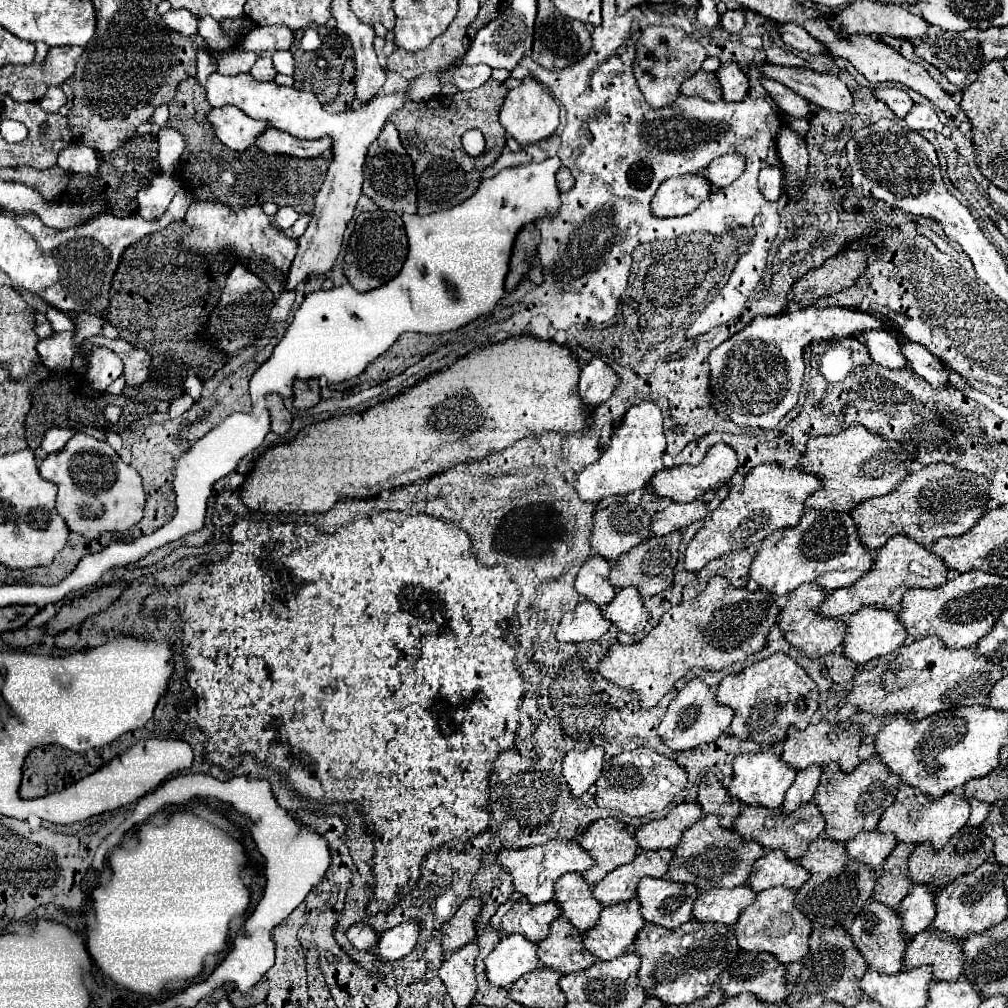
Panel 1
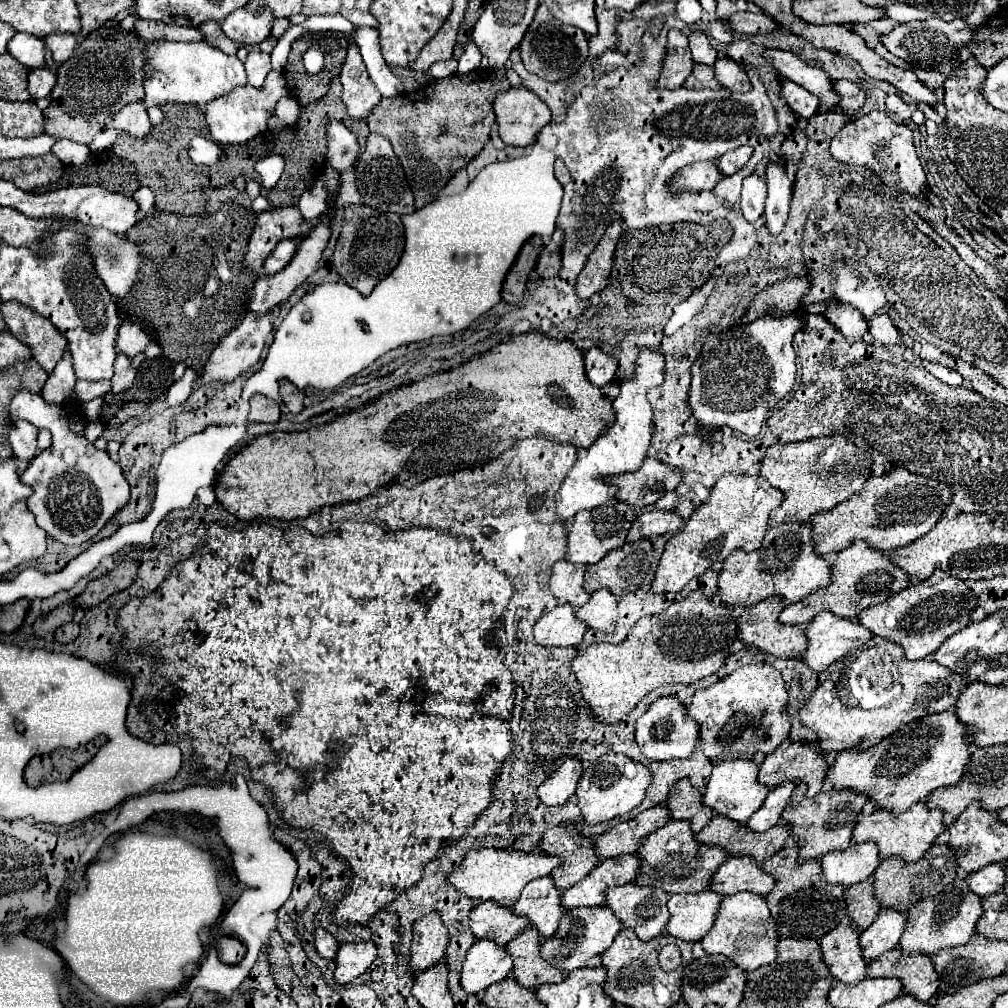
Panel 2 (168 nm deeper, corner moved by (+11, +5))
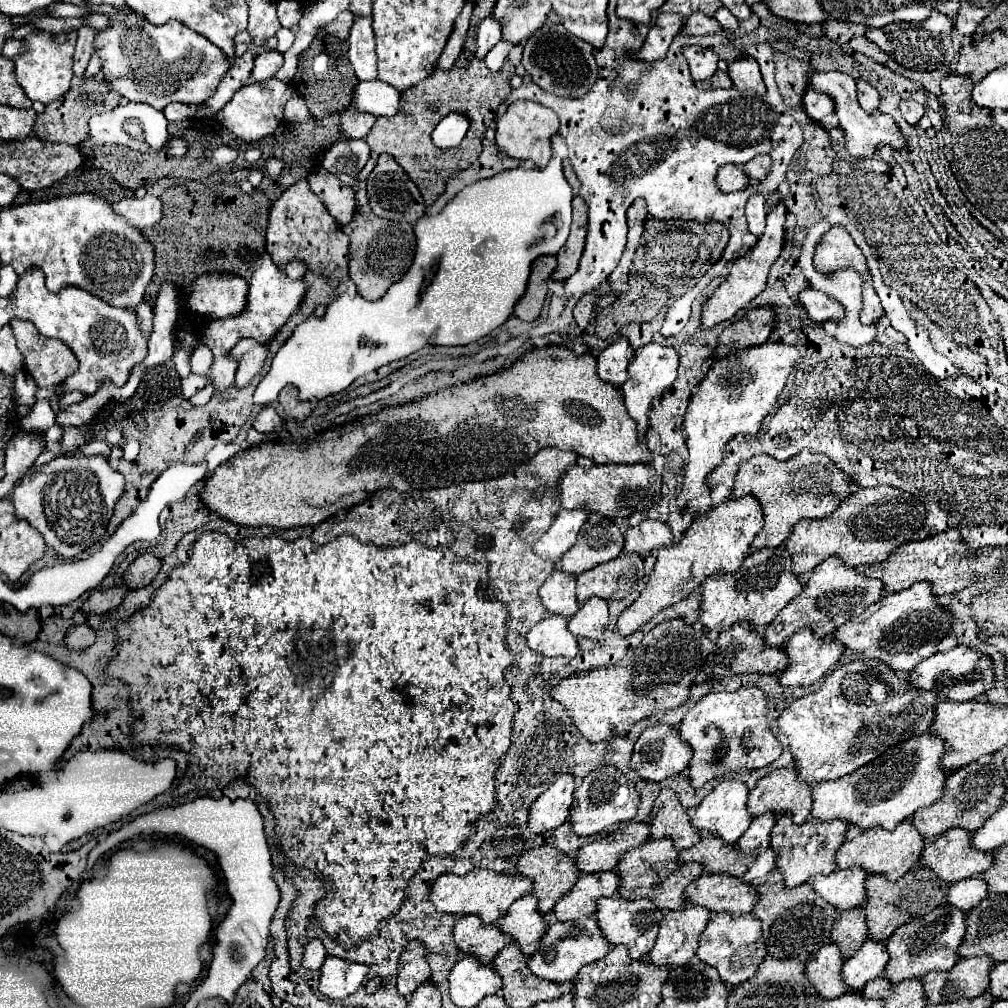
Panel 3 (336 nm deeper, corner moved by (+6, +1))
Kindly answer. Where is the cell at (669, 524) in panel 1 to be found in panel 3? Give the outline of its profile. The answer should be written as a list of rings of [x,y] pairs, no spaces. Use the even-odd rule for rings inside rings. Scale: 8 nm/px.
[[[645,520],[633,528],[627,530],[625,534],[625,546],[623,552],[635,552],[635,554],[649,554],[655,548],[669,546],[673,542],[673,534],[667,524],[659,520]]]

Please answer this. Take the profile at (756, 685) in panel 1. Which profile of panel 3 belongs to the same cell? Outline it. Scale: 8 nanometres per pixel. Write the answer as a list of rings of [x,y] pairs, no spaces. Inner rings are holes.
[[[739,688],[737,692],[709,692],[703,696],[683,718],[679,726],[679,736],[689,748],[693,750],[693,756],[689,760],[689,784],[693,788],[701,788],[713,778],[723,778],[727,772],[743,772],[743,770],[755,770],[765,768],[773,764],[781,754],[781,744],[771,732],[771,718],[767,716],[767,700],[765,694],[759,688]]]

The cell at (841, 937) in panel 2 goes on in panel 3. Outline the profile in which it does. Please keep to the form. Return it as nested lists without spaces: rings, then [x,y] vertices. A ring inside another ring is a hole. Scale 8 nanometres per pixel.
[[[827,944],[811,954],[809,962],[805,964],[805,976],[819,998],[839,998],[847,992],[847,986],[841,980],[841,968],[843,958],[835,944]]]

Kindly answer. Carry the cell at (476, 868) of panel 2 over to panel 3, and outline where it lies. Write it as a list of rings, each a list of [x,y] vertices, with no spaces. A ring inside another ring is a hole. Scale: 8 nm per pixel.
[[[477,868],[469,872],[467,876],[455,876],[455,874],[443,874],[435,880],[429,892],[429,900],[435,906],[437,912],[445,914],[455,914],[455,916],[467,916],[475,914],[481,918],[483,924],[497,924],[507,908],[519,900],[521,896],[529,894],[531,890],[531,880],[523,876],[507,876],[507,874],[497,874],[493,870],[483,870]]]

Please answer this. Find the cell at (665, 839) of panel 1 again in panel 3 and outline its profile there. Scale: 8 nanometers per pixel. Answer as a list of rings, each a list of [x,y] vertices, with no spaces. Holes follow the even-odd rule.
[[[645,822],[627,824],[625,828],[609,832],[605,838],[579,848],[575,856],[575,868],[585,874],[613,870],[621,854],[641,846],[645,840],[649,840],[649,826]]]

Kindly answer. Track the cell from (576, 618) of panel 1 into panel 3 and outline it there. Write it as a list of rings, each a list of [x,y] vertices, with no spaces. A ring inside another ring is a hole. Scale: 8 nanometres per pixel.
[[[547,616],[527,632],[527,646],[543,656],[565,656],[577,654],[577,640],[567,630],[567,618]]]

